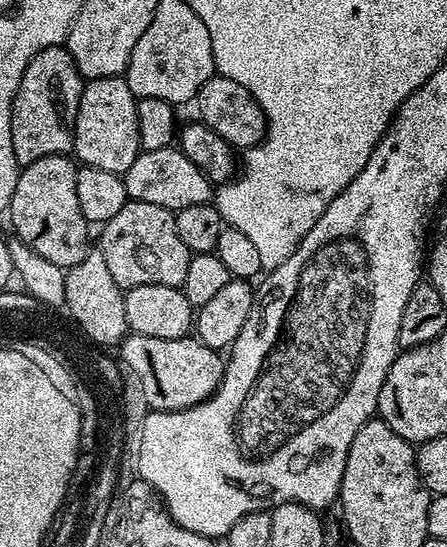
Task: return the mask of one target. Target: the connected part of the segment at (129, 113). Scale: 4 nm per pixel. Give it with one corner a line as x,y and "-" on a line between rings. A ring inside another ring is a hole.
122,76
85,81
74,123
73,155
85,166
96,166
96,170
126,173
140,151
140,130
136,122
138,102

